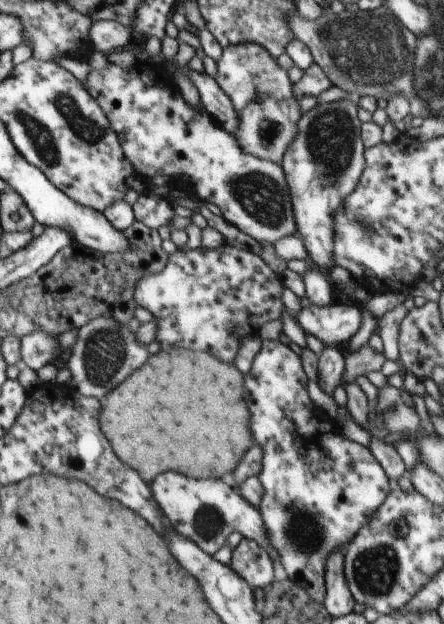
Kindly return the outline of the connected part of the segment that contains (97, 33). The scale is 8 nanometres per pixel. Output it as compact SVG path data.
M94 21L90 28L90 40L94 50L109 55L121 51L131 43L132 28L115 21Z

